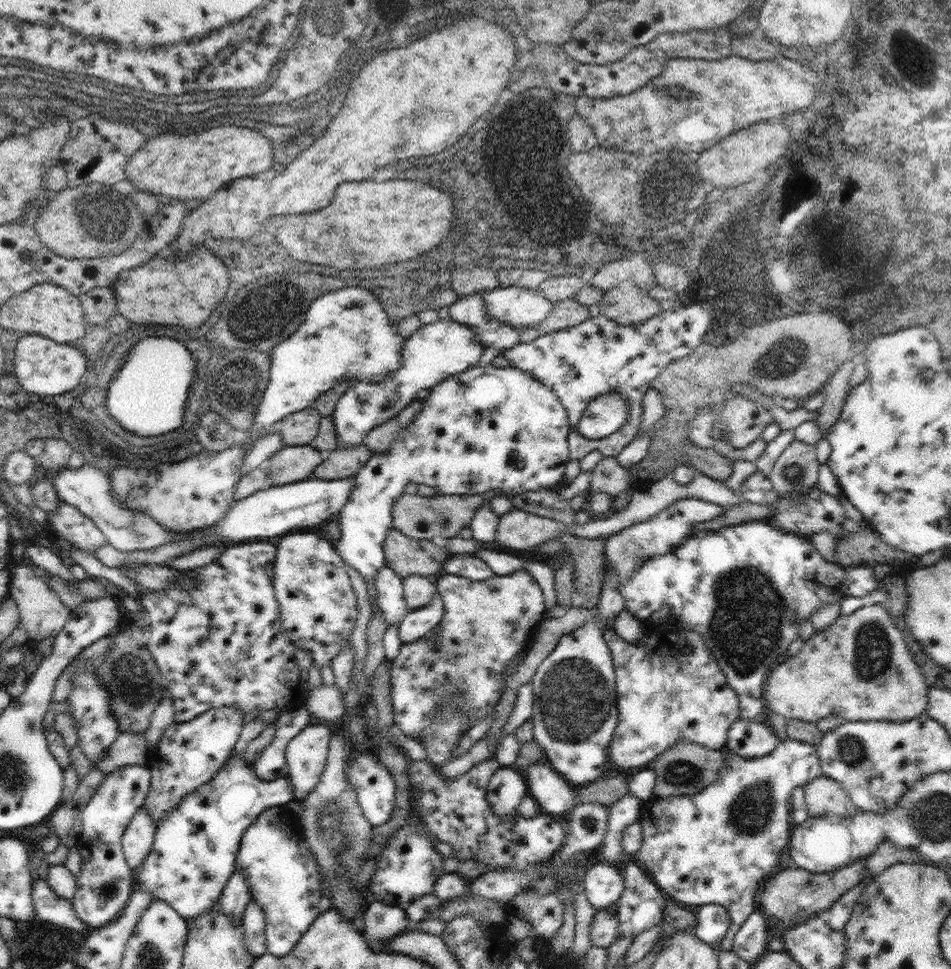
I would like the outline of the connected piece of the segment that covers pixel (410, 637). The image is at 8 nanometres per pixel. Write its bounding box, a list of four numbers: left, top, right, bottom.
[397,590,443,644]

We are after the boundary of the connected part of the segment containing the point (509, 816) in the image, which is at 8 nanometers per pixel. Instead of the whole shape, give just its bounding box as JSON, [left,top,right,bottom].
[485,766,529,822]

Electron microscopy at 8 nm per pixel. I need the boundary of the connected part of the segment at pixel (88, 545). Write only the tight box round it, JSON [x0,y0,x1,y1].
[49,504,107,554]

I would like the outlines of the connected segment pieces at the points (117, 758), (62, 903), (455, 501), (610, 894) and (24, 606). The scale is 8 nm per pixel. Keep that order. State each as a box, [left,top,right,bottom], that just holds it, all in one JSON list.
[[93,732,147,776],[31,878,87,930],[393,494,489,542],[581,864,625,912],[9,562,71,642]]

